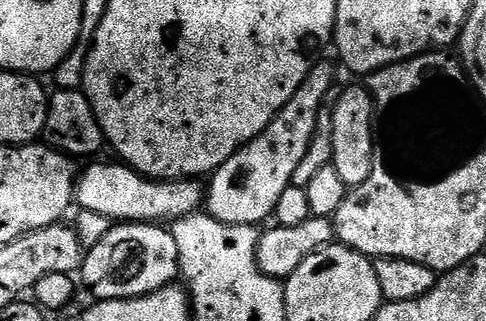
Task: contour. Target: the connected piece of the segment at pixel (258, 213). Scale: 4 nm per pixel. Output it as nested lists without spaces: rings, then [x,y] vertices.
[[[313,62],[306,81],[302,81],[298,93],[294,93],[294,97],[290,97],[288,104],[272,118],[268,130],[251,139],[245,147],[234,153],[234,157],[227,159],[220,168],[212,172],[210,176],[212,184],[207,184],[206,187],[207,214],[220,222],[225,222],[226,225],[248,226],[260,225],[263,219],[271,220],[275,216],[276,206],[282,193],[286,193],[286,189],[292,186],[294,169],[298,169],[302,157],[306,157],[306,149],[310,149],[310,141],[314,137],[314,129],[318,121],[318,109],[322,109],[322,105],[333,94],[332,82],[335,79],[336,71],[330,64]]]

